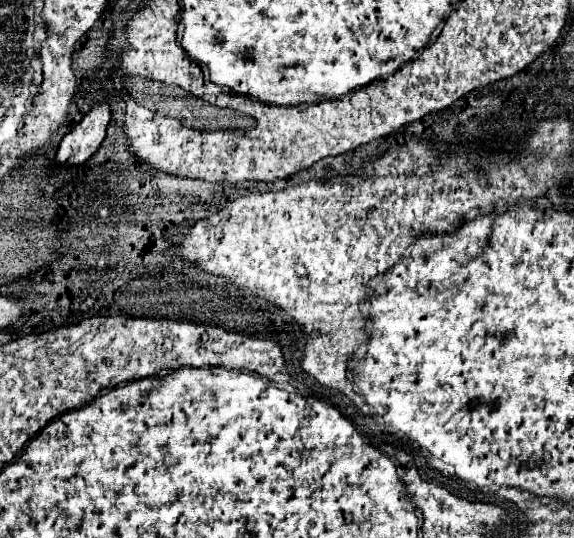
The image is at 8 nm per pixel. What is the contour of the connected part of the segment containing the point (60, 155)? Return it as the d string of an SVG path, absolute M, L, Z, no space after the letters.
M97 104L93 110L77 124L59 144L55 162L61 166L81 166L87 162L99 148L105 138L107 124L111 120L109 106Z

